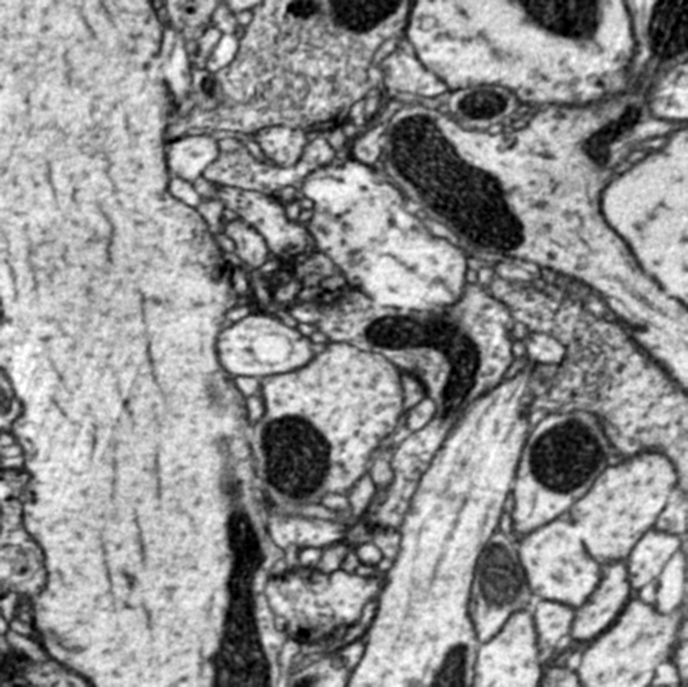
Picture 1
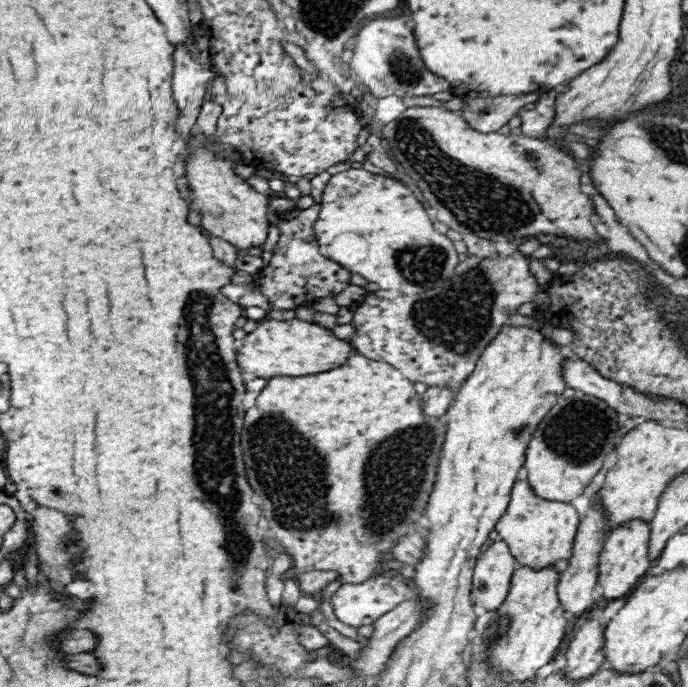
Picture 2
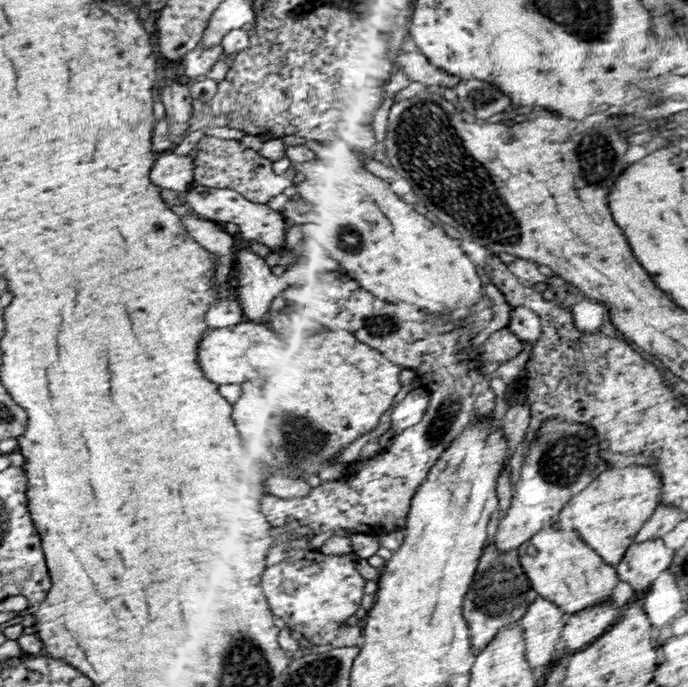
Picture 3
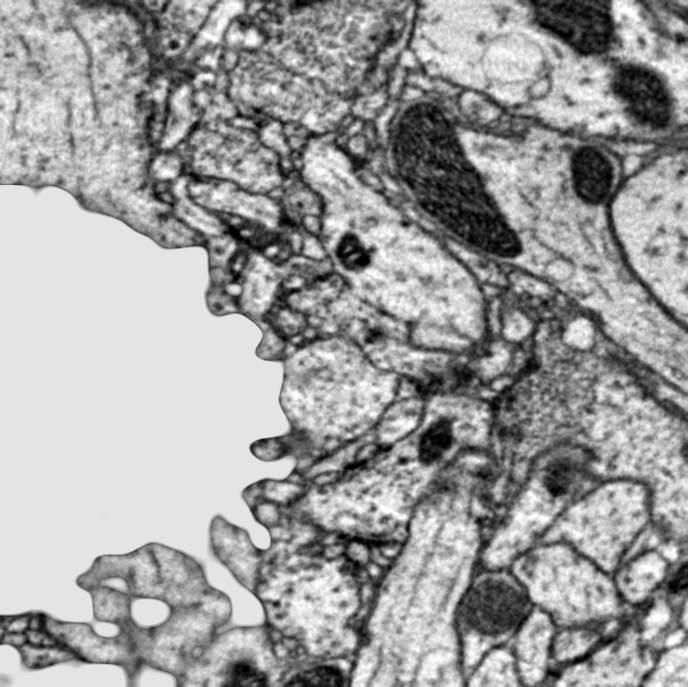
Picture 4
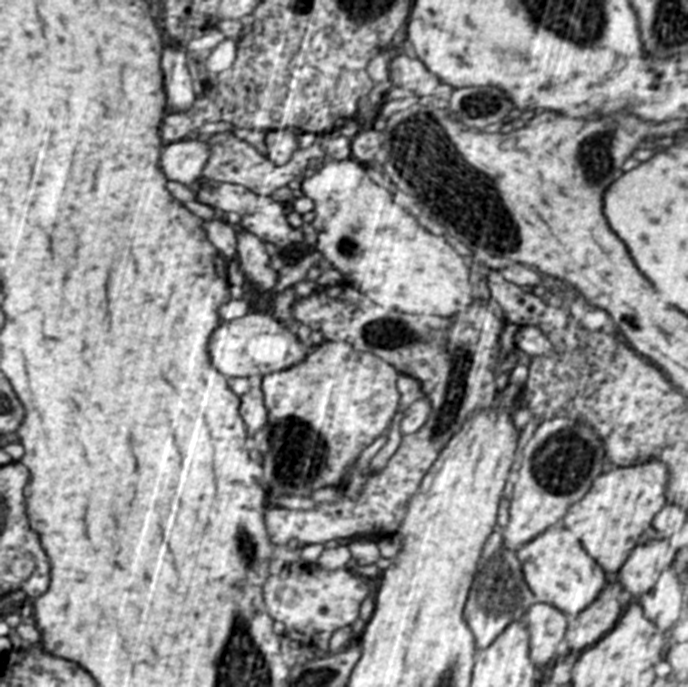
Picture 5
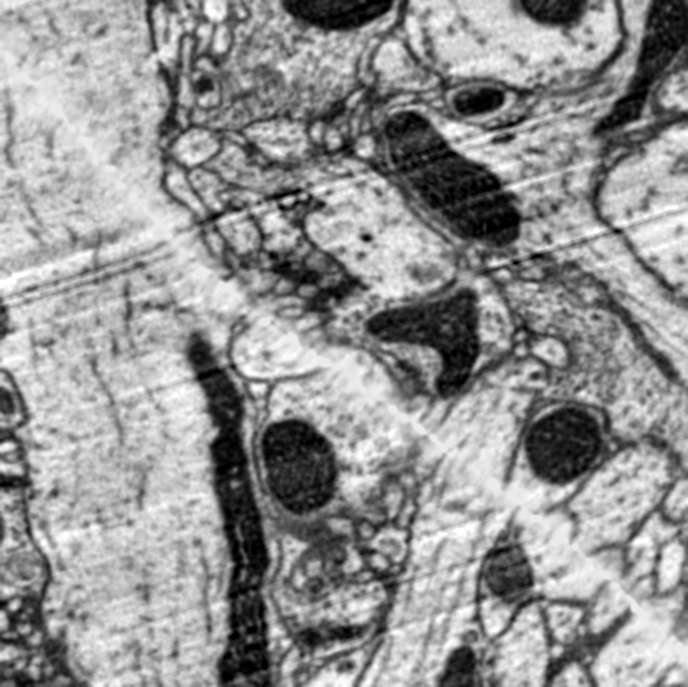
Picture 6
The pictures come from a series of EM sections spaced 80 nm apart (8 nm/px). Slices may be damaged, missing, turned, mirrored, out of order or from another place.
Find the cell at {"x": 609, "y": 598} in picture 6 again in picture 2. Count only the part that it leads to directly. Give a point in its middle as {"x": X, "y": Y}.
{"x": 623, "y": 560}

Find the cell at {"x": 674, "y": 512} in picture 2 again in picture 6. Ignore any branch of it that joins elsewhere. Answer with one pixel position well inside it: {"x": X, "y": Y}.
{"x": 641, "y": 549}

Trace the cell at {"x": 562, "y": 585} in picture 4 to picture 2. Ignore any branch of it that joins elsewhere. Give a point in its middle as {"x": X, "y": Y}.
{"x": 541, "y": 534}

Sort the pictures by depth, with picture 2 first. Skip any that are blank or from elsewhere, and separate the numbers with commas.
2, 6, 1, 5, 3, 4

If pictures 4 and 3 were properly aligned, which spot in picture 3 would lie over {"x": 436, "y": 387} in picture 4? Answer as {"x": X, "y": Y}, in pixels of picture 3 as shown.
{"x": 439, "y": 379}

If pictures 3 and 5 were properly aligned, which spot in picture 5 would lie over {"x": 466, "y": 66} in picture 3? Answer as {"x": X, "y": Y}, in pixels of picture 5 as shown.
{"x": 463, "y": 74}

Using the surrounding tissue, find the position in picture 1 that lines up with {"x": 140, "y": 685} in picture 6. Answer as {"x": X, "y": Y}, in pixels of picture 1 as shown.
{"x": 134, "y": 680}

